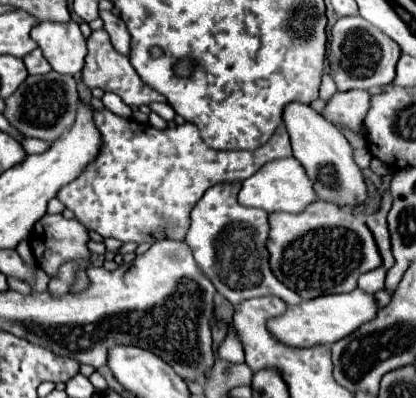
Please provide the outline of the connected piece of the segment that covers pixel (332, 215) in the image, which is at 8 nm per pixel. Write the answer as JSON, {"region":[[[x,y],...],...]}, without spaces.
{"region":[[[326,200],[312,202],[300,214],[286,214],[286,212],[270,214],[270,238],[266,246],[270,250],[270,266],[272,266],[274,276],[284,286],[300,294],[302,300],[310,300],[310,298],[324,296],[324,294],[352,292],[356,288],[358,278],[364,272],[370,272],[382,266],[382,256],[378,252],[378,246],[376,246],[376,240],[370,228],[360,218],[356,218],[350,210],[338,208],[338,204],[332,204]]]}

